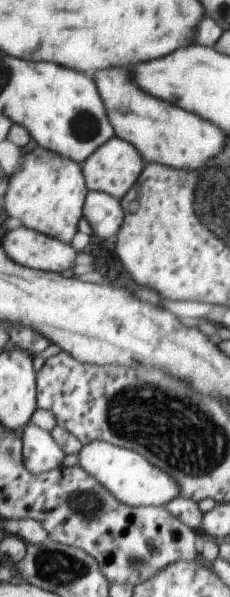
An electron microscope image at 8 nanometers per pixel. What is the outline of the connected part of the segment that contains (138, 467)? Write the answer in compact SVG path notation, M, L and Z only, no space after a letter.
M94 441L83 445L77 456L79 466L105 486L122 504L131 507L165 506L180 494L178 484L170 475L130 449L106 441Z

